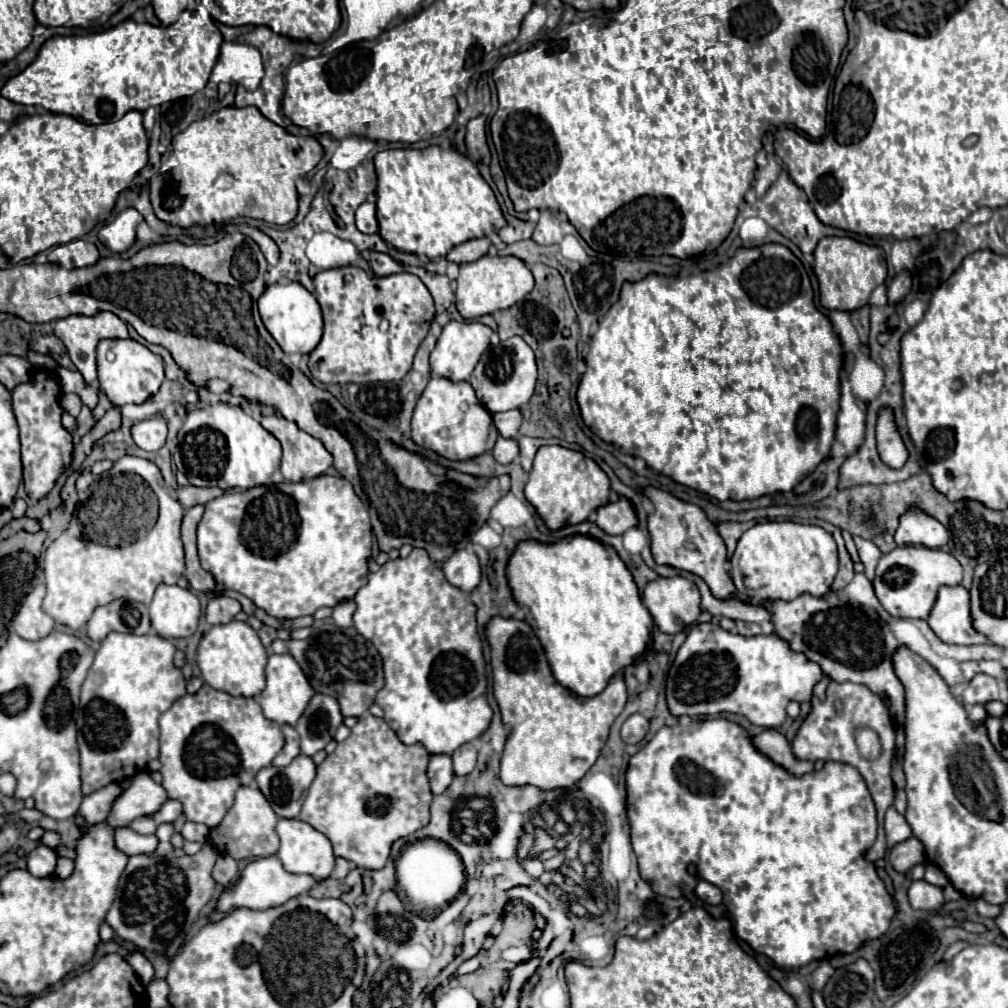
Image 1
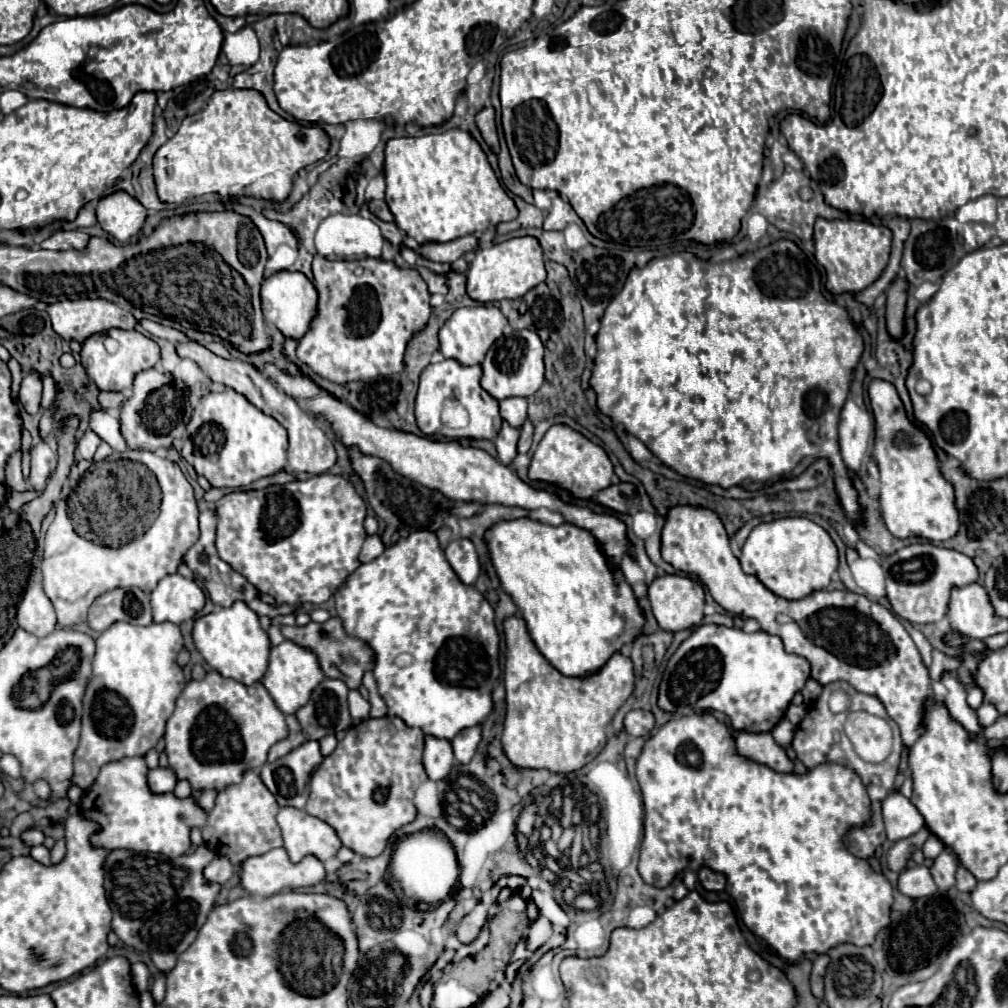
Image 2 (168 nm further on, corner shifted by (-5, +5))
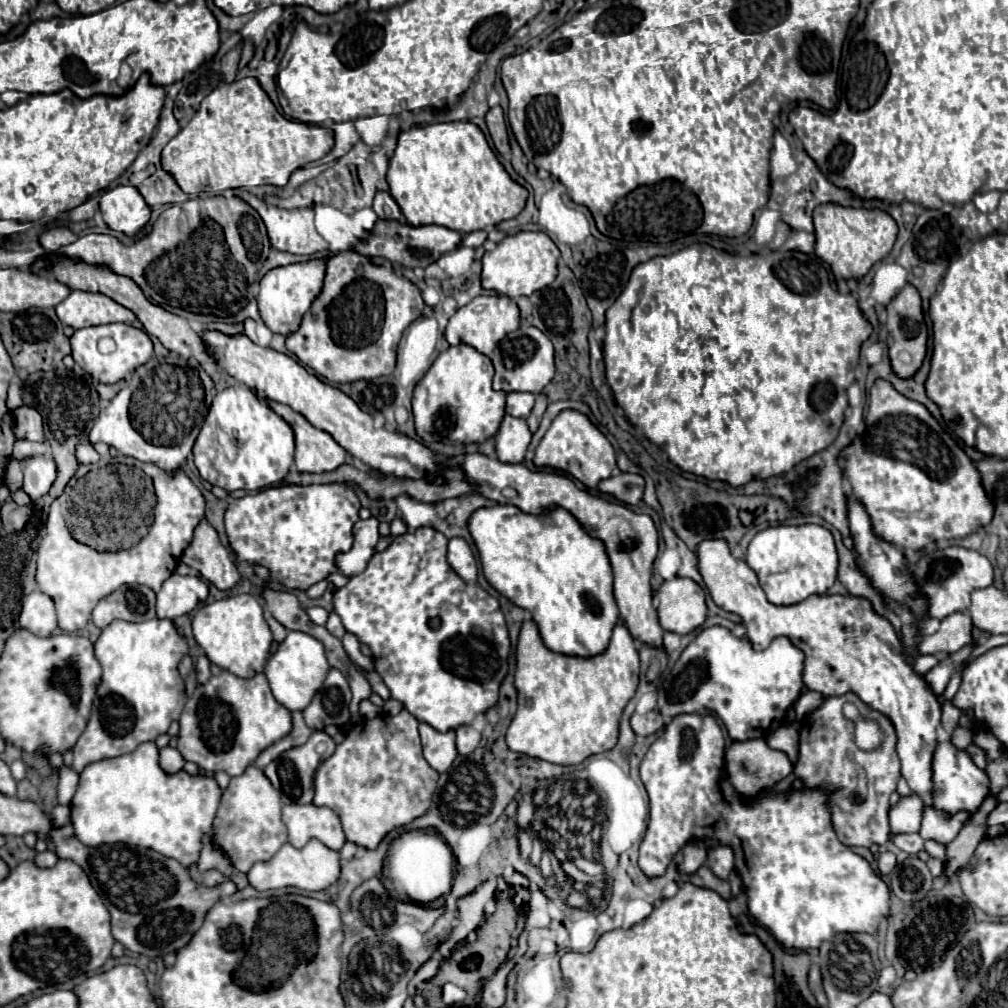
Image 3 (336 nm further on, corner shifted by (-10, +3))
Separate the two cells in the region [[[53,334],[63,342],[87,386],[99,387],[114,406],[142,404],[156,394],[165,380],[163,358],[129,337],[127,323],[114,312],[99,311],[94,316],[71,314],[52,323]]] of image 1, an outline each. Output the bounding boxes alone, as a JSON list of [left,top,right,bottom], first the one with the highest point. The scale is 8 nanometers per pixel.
[[52,311,130,387],[95,338,165,406]]

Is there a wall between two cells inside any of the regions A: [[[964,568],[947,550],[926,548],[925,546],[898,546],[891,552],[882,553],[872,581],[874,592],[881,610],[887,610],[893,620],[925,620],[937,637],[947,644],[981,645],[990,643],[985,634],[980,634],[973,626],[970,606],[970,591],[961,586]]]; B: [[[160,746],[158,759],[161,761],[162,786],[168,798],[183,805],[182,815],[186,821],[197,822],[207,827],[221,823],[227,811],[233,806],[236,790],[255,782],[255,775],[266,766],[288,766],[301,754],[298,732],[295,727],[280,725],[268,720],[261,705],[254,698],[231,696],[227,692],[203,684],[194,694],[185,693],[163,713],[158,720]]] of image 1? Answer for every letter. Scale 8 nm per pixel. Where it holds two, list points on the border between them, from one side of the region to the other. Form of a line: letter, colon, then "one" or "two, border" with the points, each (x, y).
A: two, border (960, 585), (943, 585), (938, 590), (926, 621)
B: two, border (281, 725), (284, 743), (272, 759), (272, 764)

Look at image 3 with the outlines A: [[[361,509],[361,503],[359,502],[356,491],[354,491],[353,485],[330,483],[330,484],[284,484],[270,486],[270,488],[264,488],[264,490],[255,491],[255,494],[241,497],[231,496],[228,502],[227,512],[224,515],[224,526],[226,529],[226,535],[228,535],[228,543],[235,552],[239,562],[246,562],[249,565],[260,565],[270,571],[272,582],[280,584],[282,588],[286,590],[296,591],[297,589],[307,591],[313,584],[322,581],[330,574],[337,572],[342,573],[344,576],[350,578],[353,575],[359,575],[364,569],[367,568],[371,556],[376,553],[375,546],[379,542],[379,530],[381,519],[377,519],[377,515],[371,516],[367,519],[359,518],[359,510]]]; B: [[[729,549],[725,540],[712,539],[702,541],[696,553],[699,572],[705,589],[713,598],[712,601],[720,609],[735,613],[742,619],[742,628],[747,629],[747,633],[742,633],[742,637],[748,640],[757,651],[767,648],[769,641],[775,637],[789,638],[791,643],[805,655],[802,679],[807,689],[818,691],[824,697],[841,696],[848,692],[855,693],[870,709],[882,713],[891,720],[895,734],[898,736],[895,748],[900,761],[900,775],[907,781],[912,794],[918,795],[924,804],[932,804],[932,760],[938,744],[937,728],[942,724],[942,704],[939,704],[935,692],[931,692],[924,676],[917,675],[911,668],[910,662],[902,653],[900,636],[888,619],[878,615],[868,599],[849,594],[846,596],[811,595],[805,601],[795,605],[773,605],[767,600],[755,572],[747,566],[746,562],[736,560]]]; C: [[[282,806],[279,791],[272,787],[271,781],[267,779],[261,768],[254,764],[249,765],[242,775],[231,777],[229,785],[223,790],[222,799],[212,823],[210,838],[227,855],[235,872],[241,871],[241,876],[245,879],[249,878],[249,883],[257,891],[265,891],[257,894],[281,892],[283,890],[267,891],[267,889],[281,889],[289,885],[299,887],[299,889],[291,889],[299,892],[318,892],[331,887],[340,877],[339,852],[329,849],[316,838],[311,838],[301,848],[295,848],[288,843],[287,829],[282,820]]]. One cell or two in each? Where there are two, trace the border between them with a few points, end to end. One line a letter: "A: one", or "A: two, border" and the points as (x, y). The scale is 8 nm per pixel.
A: two, border (359, 518), (352, 526), (349, 548), (334, 557), (338, 571)
B: one
C: two, border (287, 842), (267, 860), (255, 862), (244, 876)

